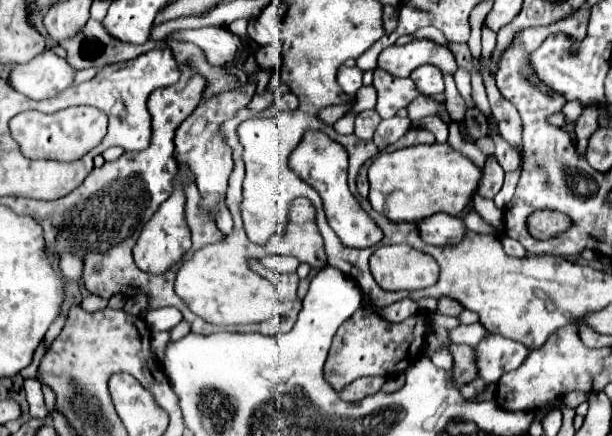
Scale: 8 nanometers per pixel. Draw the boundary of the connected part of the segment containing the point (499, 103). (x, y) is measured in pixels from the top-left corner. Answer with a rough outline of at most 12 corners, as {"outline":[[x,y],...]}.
{"outline":[[484,70],[492,116],[502,138],[522,144],[518,110],[498,92],[494,76]]}

